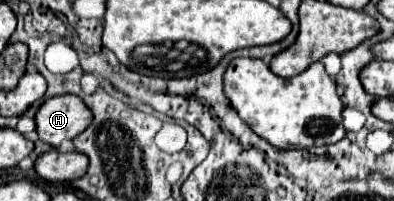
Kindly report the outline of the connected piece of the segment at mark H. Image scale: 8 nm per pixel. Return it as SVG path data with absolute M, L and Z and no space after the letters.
M58 95L46 99L36 113L38 135L54 149L58 149L62 141L70 141L86 131L92 119L92 111L88 111L78 95Z

